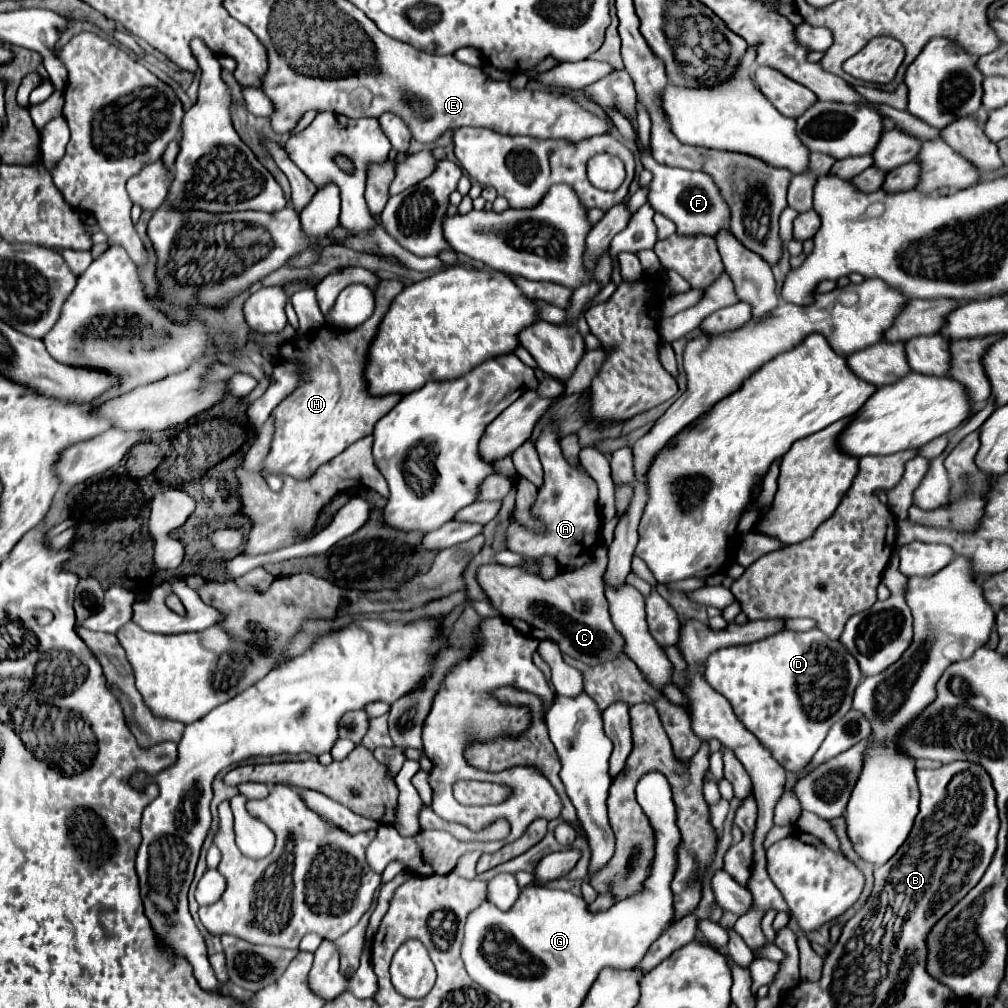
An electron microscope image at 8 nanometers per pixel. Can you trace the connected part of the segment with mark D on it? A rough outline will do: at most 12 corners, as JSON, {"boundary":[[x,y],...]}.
{"boundary":[[819,628],[715,650],[703,678],[797,772],[863,674]]}

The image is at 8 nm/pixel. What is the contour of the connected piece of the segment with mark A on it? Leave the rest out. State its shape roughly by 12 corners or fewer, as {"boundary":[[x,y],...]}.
{"boundary":[[549,426],[537,440],[545,482],[531,534],[515,518],[509,550],[553,556],[565,572],[599,544],[597,484],[571,466]]}

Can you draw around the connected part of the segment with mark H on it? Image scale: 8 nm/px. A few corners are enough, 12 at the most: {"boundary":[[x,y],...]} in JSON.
{"boundary":[[401,280],[373,316],[323,326],[281,354],[305,382],[275,410],[265,474],[309,478],[373,432],[401,394],[373,396],[369,346]]}

